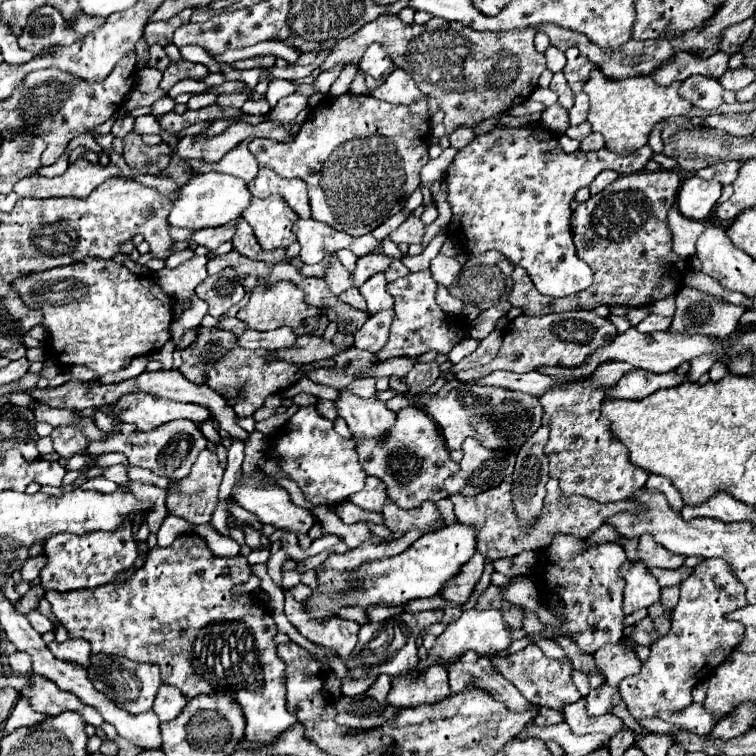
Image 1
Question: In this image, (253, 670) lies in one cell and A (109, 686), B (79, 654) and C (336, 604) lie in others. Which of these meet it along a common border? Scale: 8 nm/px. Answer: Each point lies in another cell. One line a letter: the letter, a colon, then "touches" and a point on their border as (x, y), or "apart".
A: touches (135, 661)
B: touches (86, 640)
C: apart

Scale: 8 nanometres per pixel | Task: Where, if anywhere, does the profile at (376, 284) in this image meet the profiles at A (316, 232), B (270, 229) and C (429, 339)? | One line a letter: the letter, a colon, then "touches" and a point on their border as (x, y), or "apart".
A: apart
B: apart
C: touches (391, 295)

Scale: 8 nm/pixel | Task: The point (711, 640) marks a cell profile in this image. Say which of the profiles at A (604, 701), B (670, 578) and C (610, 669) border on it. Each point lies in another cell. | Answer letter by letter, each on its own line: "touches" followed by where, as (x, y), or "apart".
A: touches (620, 695)
B: touches (685, 578)
C: touches (629, 676)

